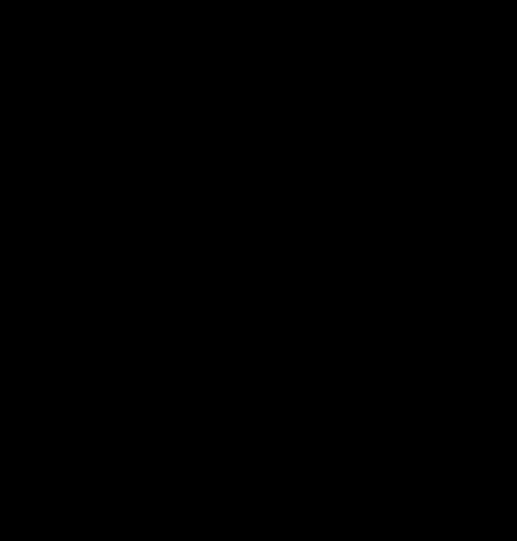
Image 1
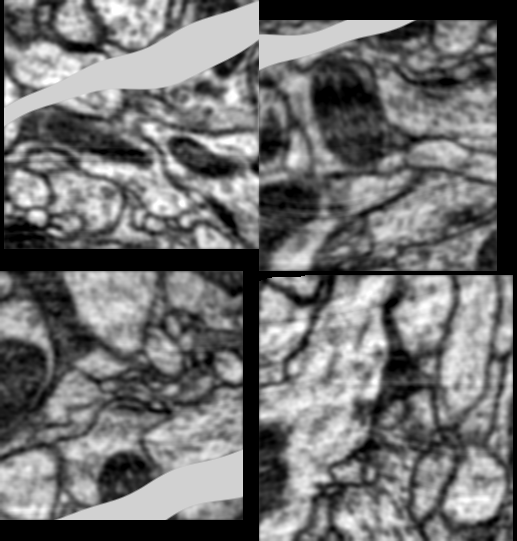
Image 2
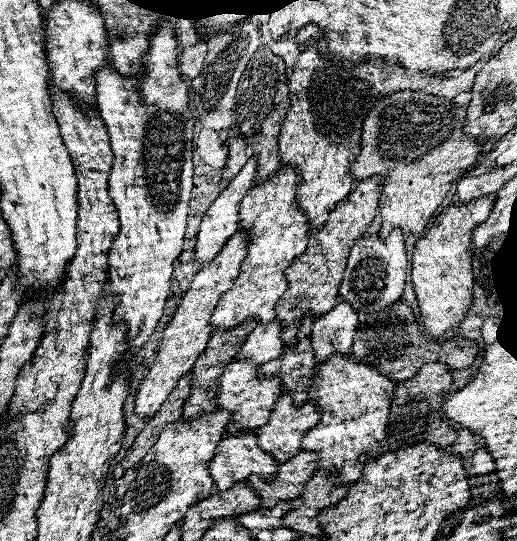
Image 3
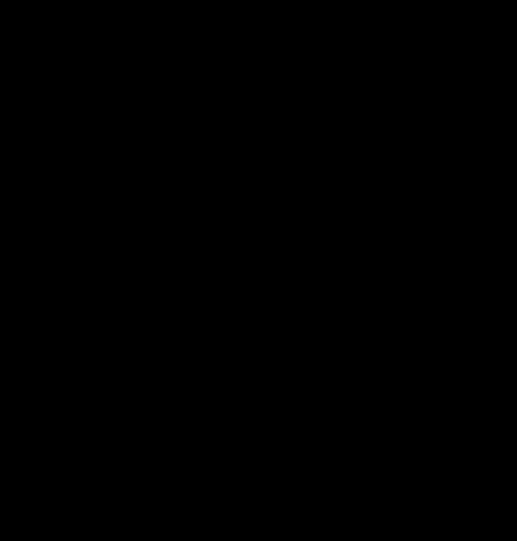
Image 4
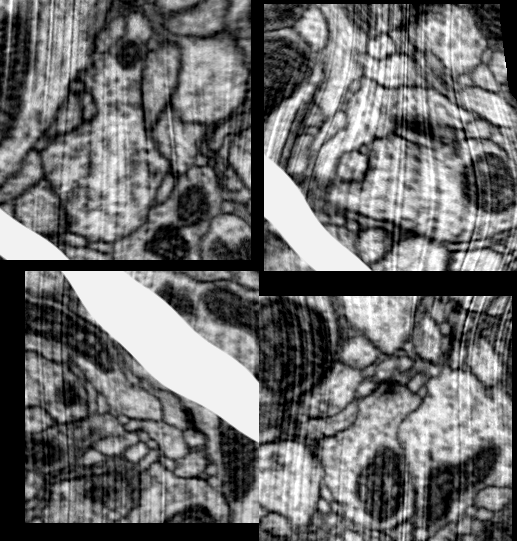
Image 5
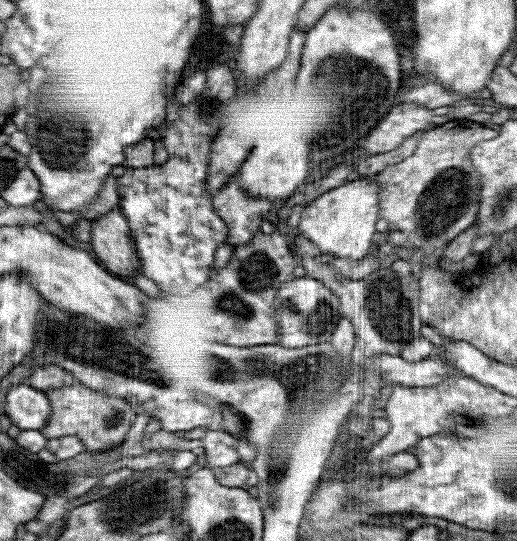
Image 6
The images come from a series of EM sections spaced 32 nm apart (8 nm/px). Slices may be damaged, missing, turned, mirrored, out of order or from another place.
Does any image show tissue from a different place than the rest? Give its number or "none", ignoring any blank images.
3

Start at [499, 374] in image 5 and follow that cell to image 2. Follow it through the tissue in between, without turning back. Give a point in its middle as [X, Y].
[228, 367]

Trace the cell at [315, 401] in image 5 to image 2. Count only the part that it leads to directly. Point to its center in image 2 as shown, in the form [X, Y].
[75, 389]

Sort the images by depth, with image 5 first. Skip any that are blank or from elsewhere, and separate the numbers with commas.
5, 6, 2

